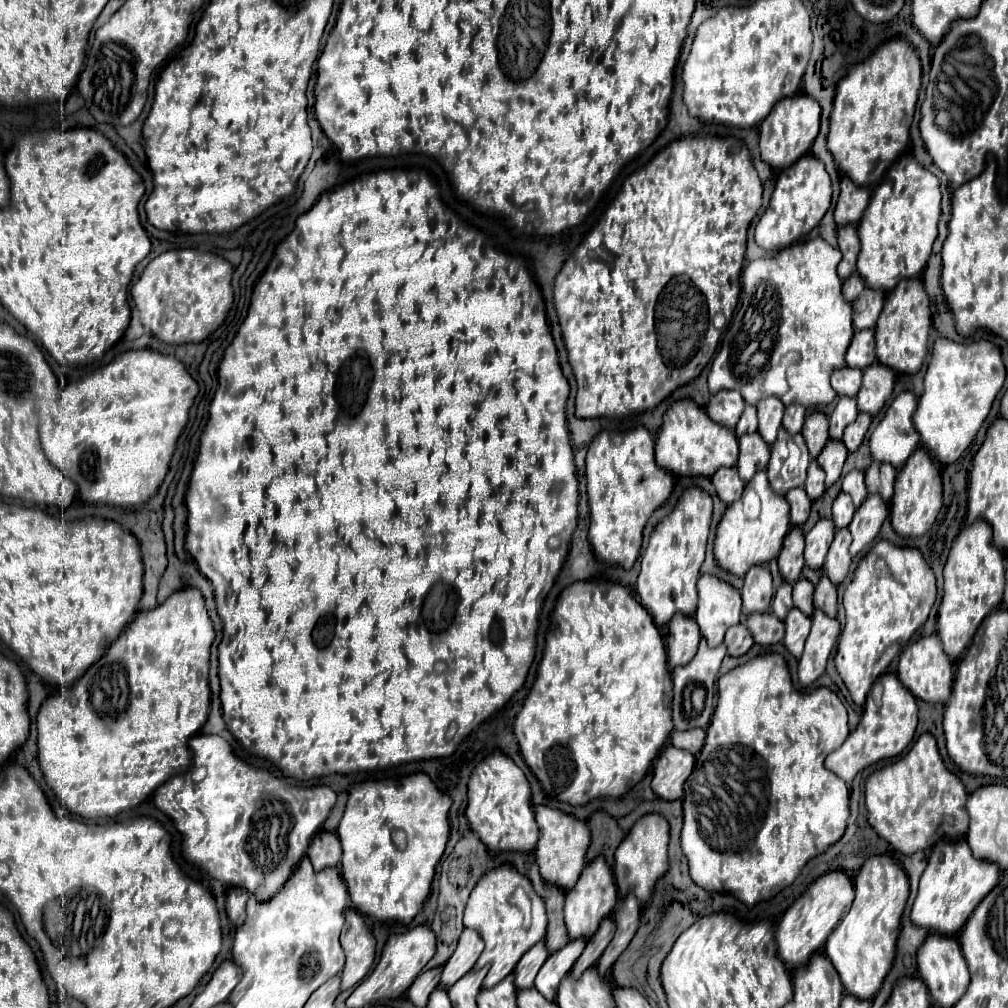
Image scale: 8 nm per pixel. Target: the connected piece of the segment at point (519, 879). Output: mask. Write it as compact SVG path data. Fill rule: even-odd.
M502 864L494 870L488 870L486 874L480 876L480 880L476 882L468 902L466 902L466 910L464 910L464 926L474 928L482 934L482 940L486 942L484 952L480 954L476 968L482 968L484 964L490 964L490 970L484 978L484 988L492 988L494 984L498 984L502 978L506 978L516 962L522 958L522 952L526 952L530 946L534 946L538 940L544 938L546 934L546 926L548 926L548 914L546 914L546 902L544 898L534 890L532 880L524 874L520 874L514 866L510 864ZM522 886L526 890L526 894L532 900L532 922L528 928L522 928L522 918L518 910L508 910L508 902L506 898L510 896L510 892Z

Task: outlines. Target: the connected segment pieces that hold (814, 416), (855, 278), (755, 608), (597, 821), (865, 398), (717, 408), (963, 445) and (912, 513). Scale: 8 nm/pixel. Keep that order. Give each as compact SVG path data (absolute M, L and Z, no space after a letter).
M810 412L806 416L804 428L802 428L802 436L806 440L810 456L816 458L820 454L820 450L828 442L828 418L826 418L826 414L822 414L822 412Z
M854 272L848 280L844 280L844 284L842 284L842 294L844 294L844 298L846 298L848 302L852 302L852 300L858 296L858 292L862 292L862 288L864 288L864 280L858 276L858 272Z
M752 566L744 578L740 592L744 616L748 616L750 612L768 612L774 594L770 570L764 566Z
M598 810L590 820L588 826L592 830L592 842L588 848L588 860L594 860L598 854L604 854L608 864L614 864L614 852L618 844L624 838L624 832L618 828L616 820L606 814L604 810Z
M880 362L866 368L862 388L856 394L858 410L868 412L872 416L878 414L878 410L886 404L886 400L892 394L894 380L896 380L896 374L890 368L886 368L884 364L880 364Z
M720 390L710 398L706 412L714 422L720 422L726 428L734 430L734 424L738 422L744 408L746 408L746 402L738 390Z
M938 338L932 348L932 358L924 376L924 394L914 412L914 426L920 432L922 444L940 464L956 462L970 446L992 402L1004 386L1006 370L1000 348L988 340L974 344L958 344L950 338Z
M920 446L910 454L906 464L896 474L894 496L890 502L892 526L900 536L922 536L934 524L940 506L942 506L940 468L932 462L928 450Z

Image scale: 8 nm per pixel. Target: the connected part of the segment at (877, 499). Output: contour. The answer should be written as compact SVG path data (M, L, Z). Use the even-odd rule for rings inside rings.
M868 494L868 498L862 502L862 506L854 512L850 532L852 532L852 546L850 554L856 556L860 550L864 550L880 532L882 522L888 516L888 504L882 500L882 496Z

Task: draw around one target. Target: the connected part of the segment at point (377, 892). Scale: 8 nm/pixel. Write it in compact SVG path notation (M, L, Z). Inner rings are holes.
M414 772L398 782L360 782L350 788L346 812L336 832L342 844L342 878L352 906L360 914L408 924L420 912L450 834L450 806L452 798L438 792L424 772ZM394 830L406 832L404 850L392 842Z

